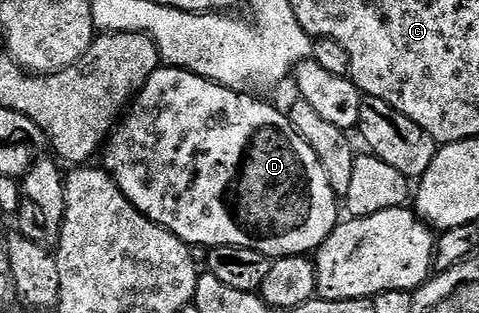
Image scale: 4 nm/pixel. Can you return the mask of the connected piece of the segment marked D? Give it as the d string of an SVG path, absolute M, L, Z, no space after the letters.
M158 67L153 70L140 93L133 98L123 120L109 134L103 146L103 158L105 157L103 168L117 182L119 191L127 195L127 199L140 213L147 215L159 227L174 233L180 241L190 247L205 245L206 250L220 245L251 247L251 251L259 251L271 259L312 254L332 235L334 227L339 223L339 216L337 217L339 198L331 183L327 183L327 171L323 171L315 151L311 151L309 144L295 131L288 116L282 110L280 113L275 106L268 105L265 101L256 101L253 97L256 96L245 91L229 89L225 85L217 85L185 69Z

